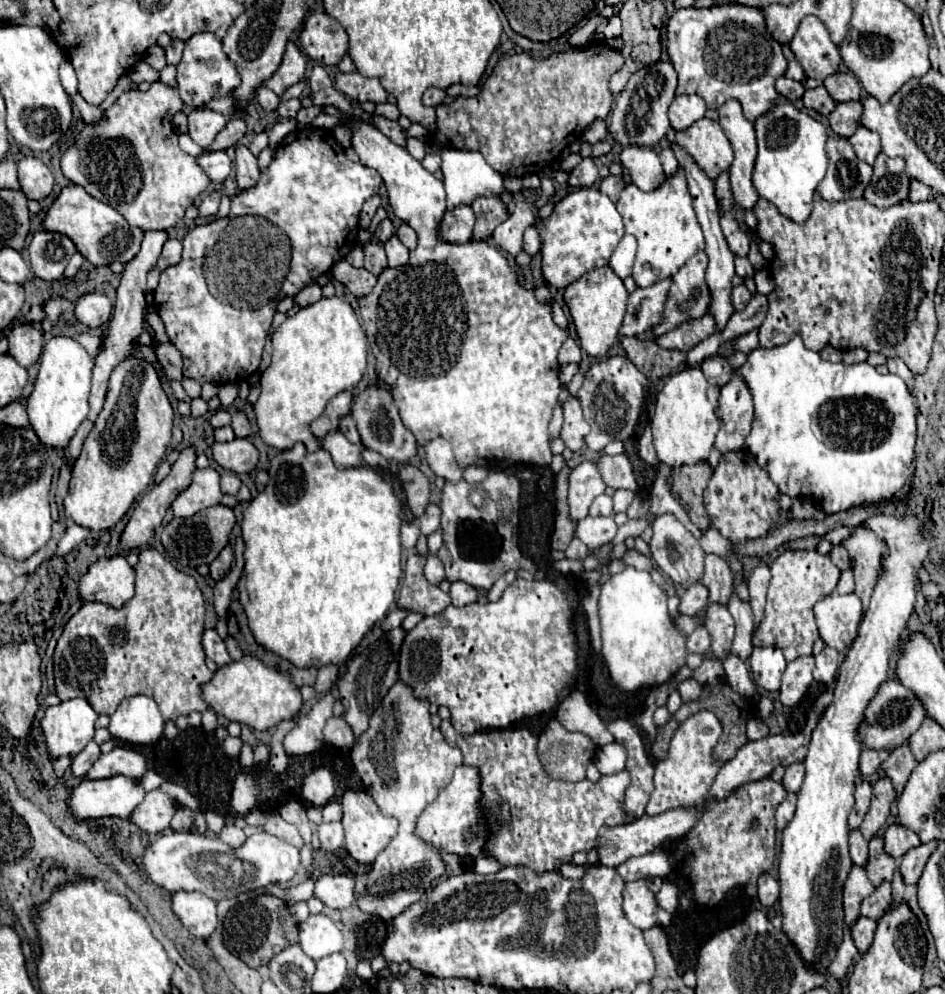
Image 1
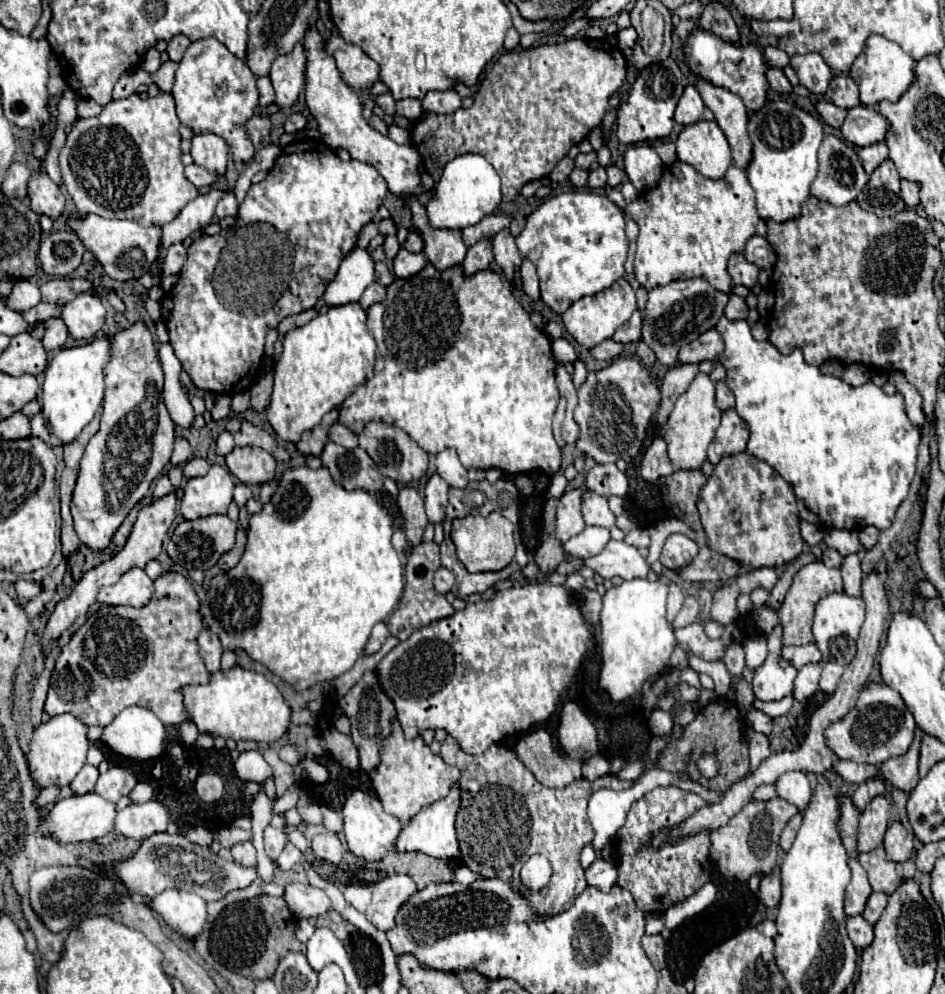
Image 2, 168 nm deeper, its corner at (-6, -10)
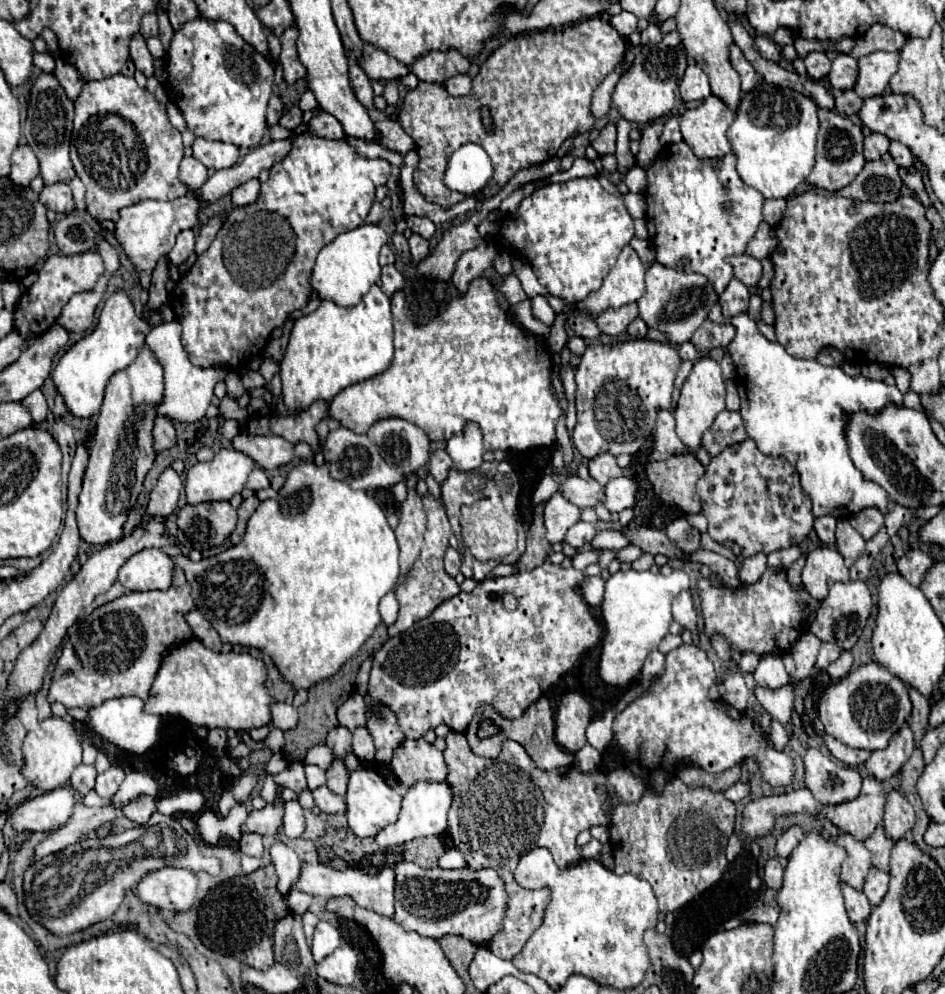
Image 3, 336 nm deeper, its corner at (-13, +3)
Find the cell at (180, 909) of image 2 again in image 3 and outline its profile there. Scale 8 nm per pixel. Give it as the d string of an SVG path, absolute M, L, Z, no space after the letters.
M161 868L147 874L133 892L145 904L187 912L197 900L197 876L183 868Z

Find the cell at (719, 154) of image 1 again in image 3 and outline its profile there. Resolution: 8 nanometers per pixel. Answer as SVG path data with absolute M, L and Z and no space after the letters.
M709 96L699 108L687 110L681 118L681 134L699 158L721 158L731 154L727 130L735 114L715 96Z

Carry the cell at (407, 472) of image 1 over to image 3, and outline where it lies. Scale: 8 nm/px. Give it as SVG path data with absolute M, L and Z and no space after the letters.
M409 490L407 500L401 504L399 526L395 528L397 542L401 548L401 572L409 572L419 556L423 544L423 532L427 526L427 516L423 508L423 498L417 490Z

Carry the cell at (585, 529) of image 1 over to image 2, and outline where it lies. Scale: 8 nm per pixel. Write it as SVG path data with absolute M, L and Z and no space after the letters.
M586 527L580 535L568 539L562 547L566 555L586 559L598 555L608 541L610 541L610 531L606 527Z

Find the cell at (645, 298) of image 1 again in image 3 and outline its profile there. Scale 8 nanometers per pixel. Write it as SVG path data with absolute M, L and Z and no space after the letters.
M625 304L623 308L619 310L607 310L603 314L599 314L595 318L597 326L601 328L603 334L607 336L617 336L617 334L623 334L627 330L627 326L639 316L637 312L637 304Z

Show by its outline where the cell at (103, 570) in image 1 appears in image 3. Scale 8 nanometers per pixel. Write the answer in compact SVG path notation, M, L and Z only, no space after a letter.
M147 548L131 556L119 570L117 582L133 592L167 590L171 586L173 562L157 548Z

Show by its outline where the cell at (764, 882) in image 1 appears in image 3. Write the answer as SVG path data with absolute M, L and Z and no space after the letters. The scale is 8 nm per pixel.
M771 858L765 864L765 884L769 888L779 890L781 888L781 878L783 878L783 866L779 862L779 858Z

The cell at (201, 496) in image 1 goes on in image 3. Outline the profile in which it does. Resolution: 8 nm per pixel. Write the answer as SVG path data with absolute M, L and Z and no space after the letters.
M221 450L215 454L211 462L199 462L187 472L187 482L185 482L185 492L187 492L187 502L189 504L199 504L199 502L215 502L215 500L231 500L233 494L239 494L245 488L249 472L255 468L255 462L245 456L243 452L237 450Z

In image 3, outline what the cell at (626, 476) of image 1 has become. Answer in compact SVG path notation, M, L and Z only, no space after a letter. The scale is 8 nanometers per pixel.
M603 452L603 454L595 456L595 458L591 458L587 466L589 466L589 474L599 484L607 484L609 480L619 478L623 474L623 470L617 464L617 458L613 454L609 454L609 452Z

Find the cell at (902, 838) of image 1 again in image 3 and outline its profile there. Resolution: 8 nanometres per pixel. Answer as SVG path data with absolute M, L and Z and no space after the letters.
M891 792L887 796L887 806L885 806L885 820L883 820L885 832L893 840L901 840L909 836L909 832L915 826L915 814L913 806L901 796L899 792Z

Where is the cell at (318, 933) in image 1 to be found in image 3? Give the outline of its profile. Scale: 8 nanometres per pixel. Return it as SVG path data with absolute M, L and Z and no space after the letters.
M321 920L315 928L315 936L313 936L313 958L315 962L321 962L325 956L329 956L335 948L341 945L341 932L336 925L329 924L325 920Z

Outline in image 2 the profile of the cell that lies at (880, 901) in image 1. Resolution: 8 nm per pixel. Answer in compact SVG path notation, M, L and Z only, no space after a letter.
M872 893L866 901L866 909L862 913L862 917L866 917L868 923L876 923L882 915L882 911L886 909L886 903L888 903L888 895L886 893Z

